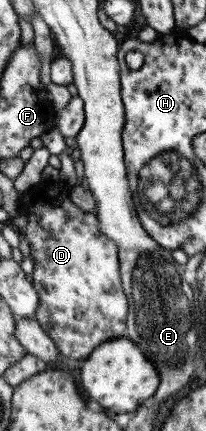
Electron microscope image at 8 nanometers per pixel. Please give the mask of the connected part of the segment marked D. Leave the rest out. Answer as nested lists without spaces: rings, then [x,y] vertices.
[[[60,182],[54,183],[37,183],[26,189],[20,194],[19,198],[19,214],[25,215],[27,221],[22,229],[25,239],[30,249],[31,261],[33,263],[33,271],[31,274],[31,284],[36,291],[39,305],[37,305],[37,311],[35,311],[35,320],[37,324],[41,326],[41,330],[53,341],[54,346],[58,349],[58,353],[69,359],[76,359],[79,361],[84,360],[93,351],[93,348],[100,343],[112,340],[115,338],[123,337],[126,335],[126,314],[127,314],[127,300],[124,294],[123,288],[120,284],[119,277],[119,264],[117,248],[115,243],[111,239],[106,238],[98,228],[98,221],[95,213],[86,212],[79,209],[68,196],[68,189],[64,188]]]

